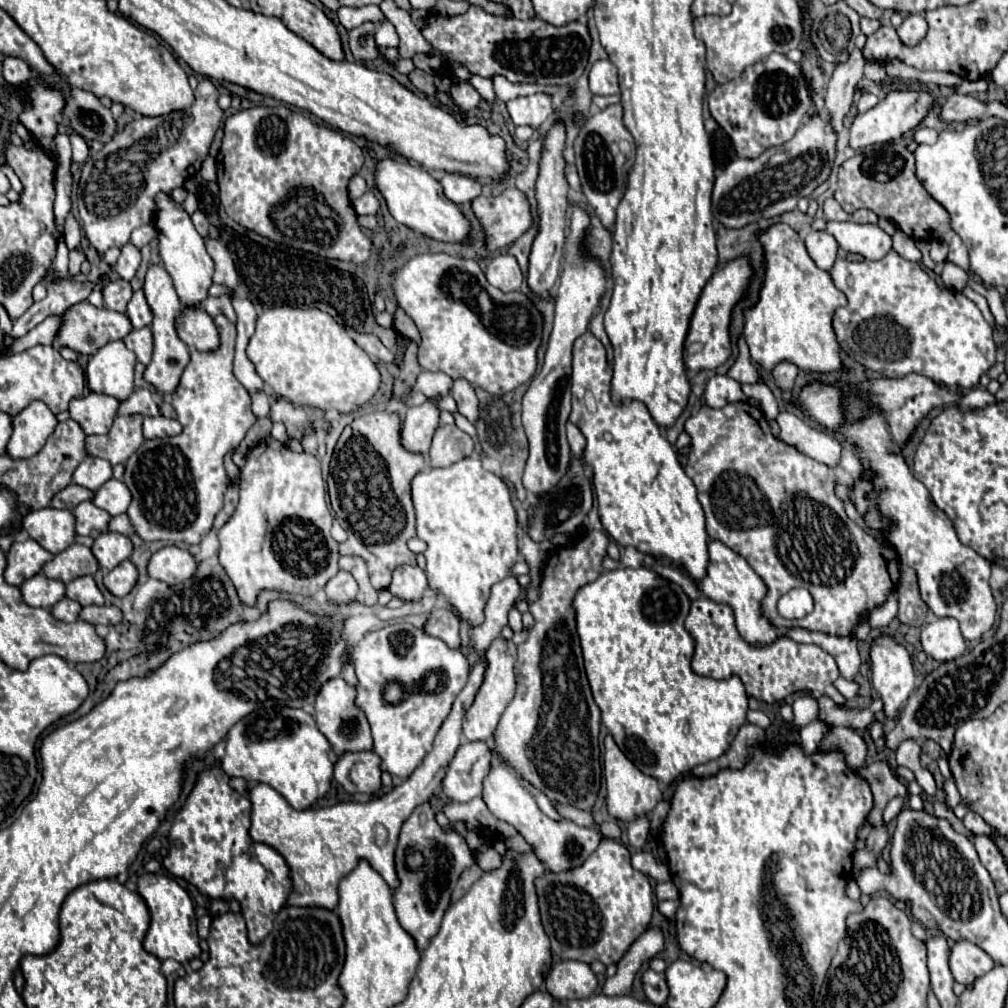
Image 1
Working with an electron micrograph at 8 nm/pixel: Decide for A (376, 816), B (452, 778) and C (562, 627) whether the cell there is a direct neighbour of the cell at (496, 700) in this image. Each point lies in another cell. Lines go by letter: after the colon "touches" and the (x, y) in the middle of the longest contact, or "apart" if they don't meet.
A: touches (474, 696)
B: touches (475, 740)
C: touches (514, 691)

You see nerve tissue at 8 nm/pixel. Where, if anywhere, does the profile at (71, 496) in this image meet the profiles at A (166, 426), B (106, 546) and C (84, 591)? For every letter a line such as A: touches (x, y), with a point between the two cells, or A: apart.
A: apart
B: apart
C: apart

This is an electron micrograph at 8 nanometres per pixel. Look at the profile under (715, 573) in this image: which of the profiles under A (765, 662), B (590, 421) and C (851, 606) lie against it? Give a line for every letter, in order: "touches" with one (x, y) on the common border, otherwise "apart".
A: touches (736, 625)
B: touches (708, 561)
C: touches (758, 576)

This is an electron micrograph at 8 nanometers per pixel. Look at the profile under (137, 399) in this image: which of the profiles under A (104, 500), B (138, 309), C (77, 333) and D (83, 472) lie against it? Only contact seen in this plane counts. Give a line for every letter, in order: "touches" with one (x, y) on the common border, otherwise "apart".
A: apart
B: apart
C: apart
D: apart

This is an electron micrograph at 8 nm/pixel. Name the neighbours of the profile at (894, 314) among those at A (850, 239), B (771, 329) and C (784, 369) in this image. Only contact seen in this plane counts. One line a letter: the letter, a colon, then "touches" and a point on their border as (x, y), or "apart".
A: touches (879, 258)
B: touches (836, 309)
C: apart

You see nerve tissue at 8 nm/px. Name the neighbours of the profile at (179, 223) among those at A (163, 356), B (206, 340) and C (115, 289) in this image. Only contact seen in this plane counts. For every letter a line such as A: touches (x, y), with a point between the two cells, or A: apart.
A: touches (172, 282)
B: touches (191, 305)
C: apart

